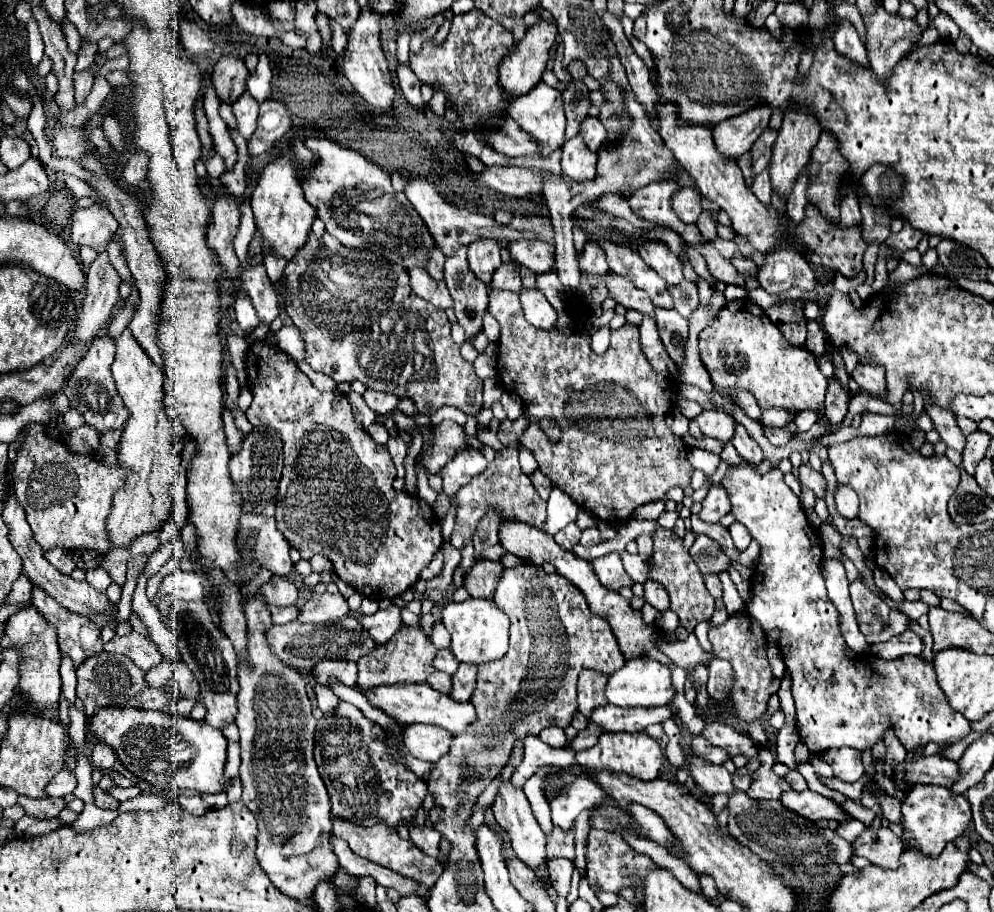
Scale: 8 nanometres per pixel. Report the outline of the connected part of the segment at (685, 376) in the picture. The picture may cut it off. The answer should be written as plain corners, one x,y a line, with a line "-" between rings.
701,313
693,315
691,331
687,335
685,349
683,349
685,359
683,359
683,365
677,367
677,373
679,373
679,379
683,383
691,383
691,385
697,385
699,389
703,389
707,393
713,393
713,385
711,385
709,373
707,373
705,365
701,363
699,347
697,347
697,335
701,333
703,327
705,327
705,317
701,317

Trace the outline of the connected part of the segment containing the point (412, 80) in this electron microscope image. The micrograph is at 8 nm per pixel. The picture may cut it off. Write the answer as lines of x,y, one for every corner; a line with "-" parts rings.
397,63
397,81
399,81
399,87
405,95
405,99
417,107
417,109
425,109
425,103
421,99
421,81
415,77
415,73
409,69
409,65
405,63

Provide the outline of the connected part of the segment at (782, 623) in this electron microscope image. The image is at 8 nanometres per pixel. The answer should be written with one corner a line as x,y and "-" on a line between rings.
731,467
727,479
721,481
721,485
727,489
729,497
731,497
731,505
733,505
733,515
739,523
743,523
751,535
761,543
761,559
755,567
755,577
753,577
753,587
751,587
751,601
747,603
747,611
749,615
761,625
763,633
769,635
771,631
779,631
779,639
777,639
777,647
781,649
781,655
783,655
783,661
785,661
785,667
787,667
787,673
791,677
791,693
793,693
793,699
795,699
795,709
797,709
797,729
799,729
799,735
801,735
801,741
809,747
811,753
823,753
831,747
853,747
857,751
871,751
873,745
877,741
883,741
885,739
885,733
887,731
893,731
897,735
897,739
901,741
901,745
905,747
907,753
919,749
921,745
927,745
927,743
935,743
939,747
949,747
949,745
955,745
963,739
967,739
967,735
971,733
971,727
969,727
969,721
957,713
955,709
951,709
949,701
945,699
945,693
941,691
939,683
937,683
937,675
935,675
935,667
933,663
921,659
921,657
899,657
899,659
881,659
877,655
863,655
863,657
851,657
847,655
847,643
843,639
843,633
841,633
841,627
839,627
839,611
835,609
833,601
827,597
827,589
825,589
825,581
823,581
823,575
821,575
821,559
823,559
823,545
815,533
815,529
811,527
805,511
801,509
801,503
799,503
799,497
785,485
783,481
783,473
773,469
765,475
753,471
751,467

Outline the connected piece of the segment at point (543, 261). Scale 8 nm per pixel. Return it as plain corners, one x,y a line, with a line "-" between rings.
517,241
509,245
511,257
533,273
549,273
553,269
553,245
543,241

